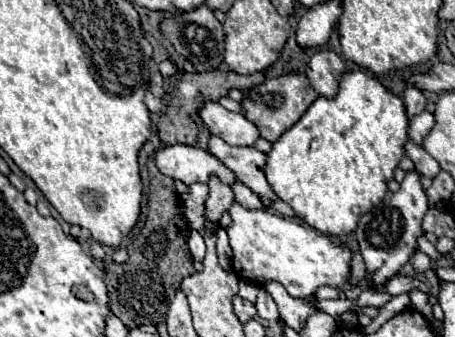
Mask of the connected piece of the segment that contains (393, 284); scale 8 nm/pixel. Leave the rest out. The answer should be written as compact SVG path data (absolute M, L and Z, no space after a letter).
M405 276L392 277L388 283L386 283L386 287L384 287L383 291L390 293L392 296L397 296L402 293L409 293L415 288L429 293L429 290L424 283L418 279L415 280L415 278Z

